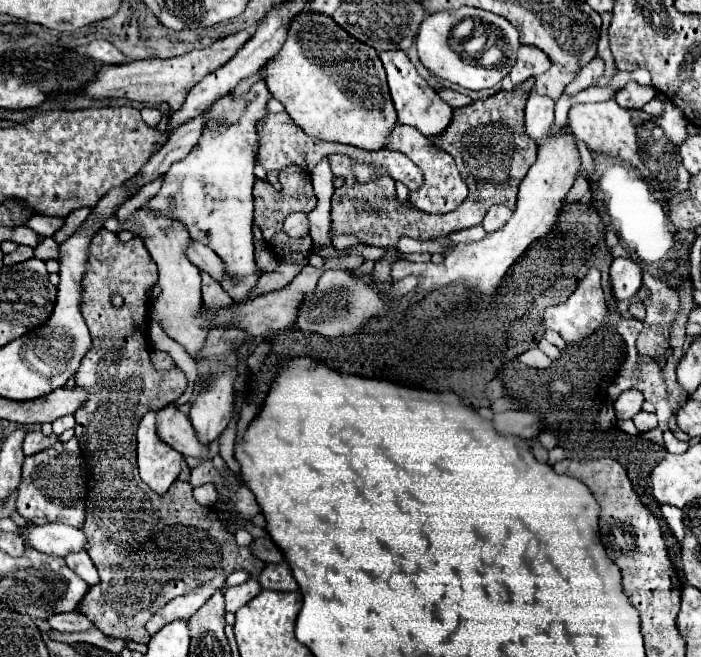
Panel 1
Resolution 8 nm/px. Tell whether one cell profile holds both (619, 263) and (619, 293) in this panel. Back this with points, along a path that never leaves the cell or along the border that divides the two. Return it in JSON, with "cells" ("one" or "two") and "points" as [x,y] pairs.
{"cells":"one","points":[[616,277]]}

